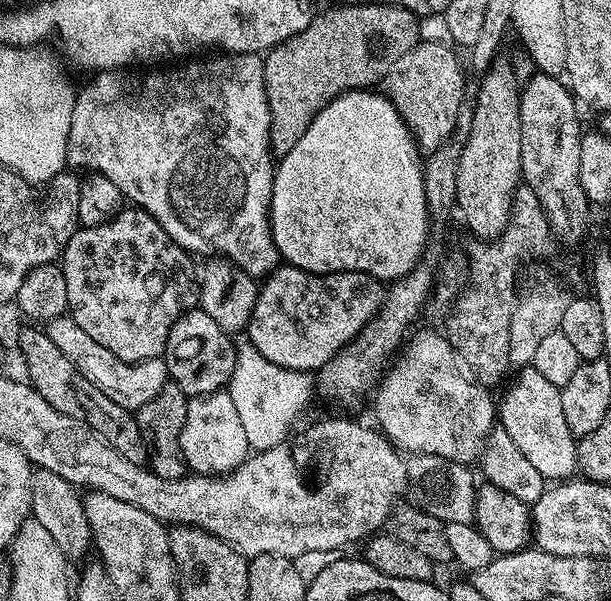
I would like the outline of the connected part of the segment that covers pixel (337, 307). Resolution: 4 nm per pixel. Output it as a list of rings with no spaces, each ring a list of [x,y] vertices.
[[[280,264],[262,278],[246,340],[278,367],[314,374],[377,316],[384,292],[384,282],[364,273],[310,273]]]

